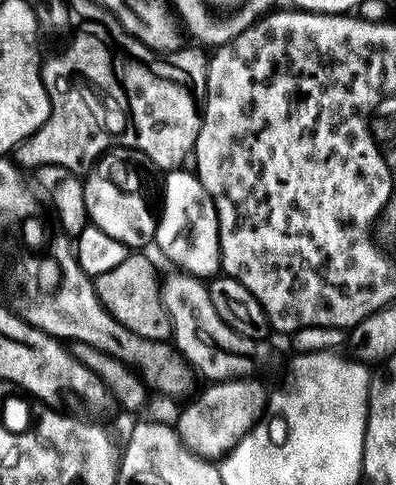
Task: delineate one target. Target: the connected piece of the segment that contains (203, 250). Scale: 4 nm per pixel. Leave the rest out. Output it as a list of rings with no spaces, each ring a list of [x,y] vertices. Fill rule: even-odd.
[[[181,167],[171,170],[162,189],[162,208],[156,222],[155,248],[160,248],[177,270],[189,273],[201,279],[211,279],[221,272],[220,268],[220,232],[218,215],[214,199],[202,187],[195,172]]]

